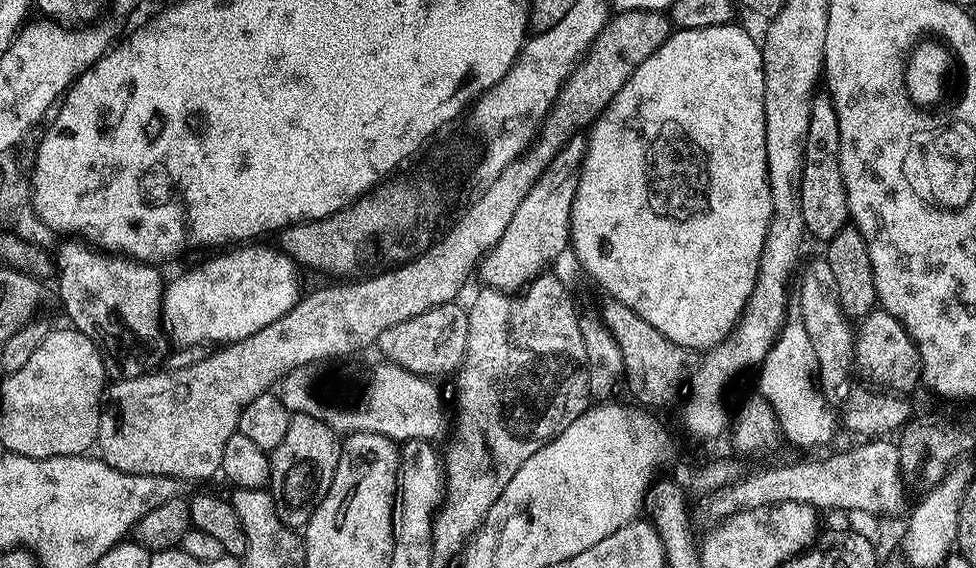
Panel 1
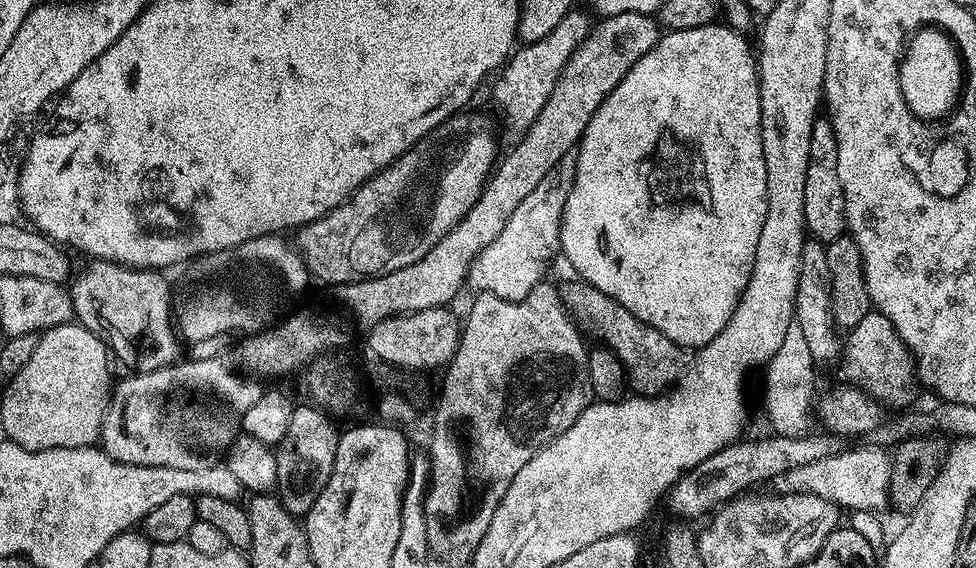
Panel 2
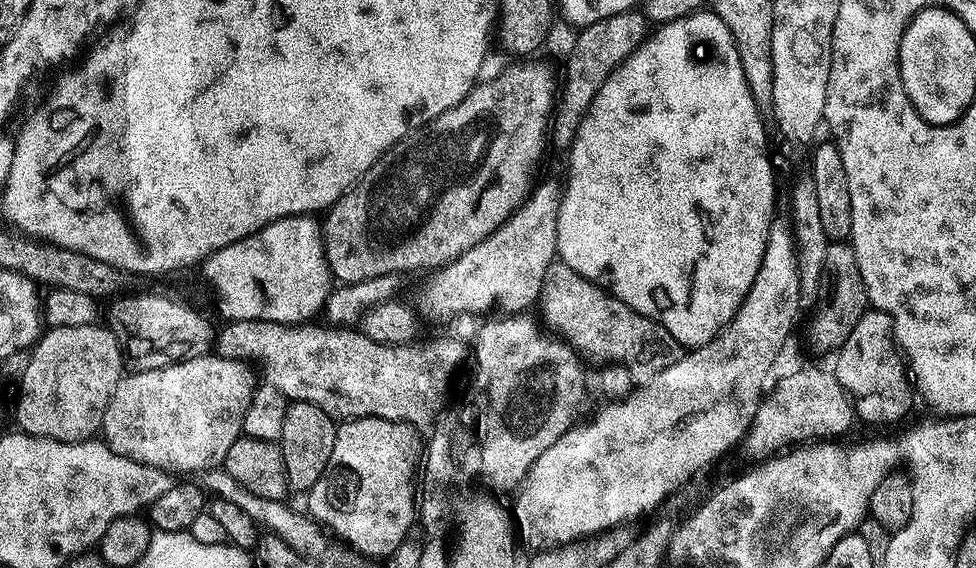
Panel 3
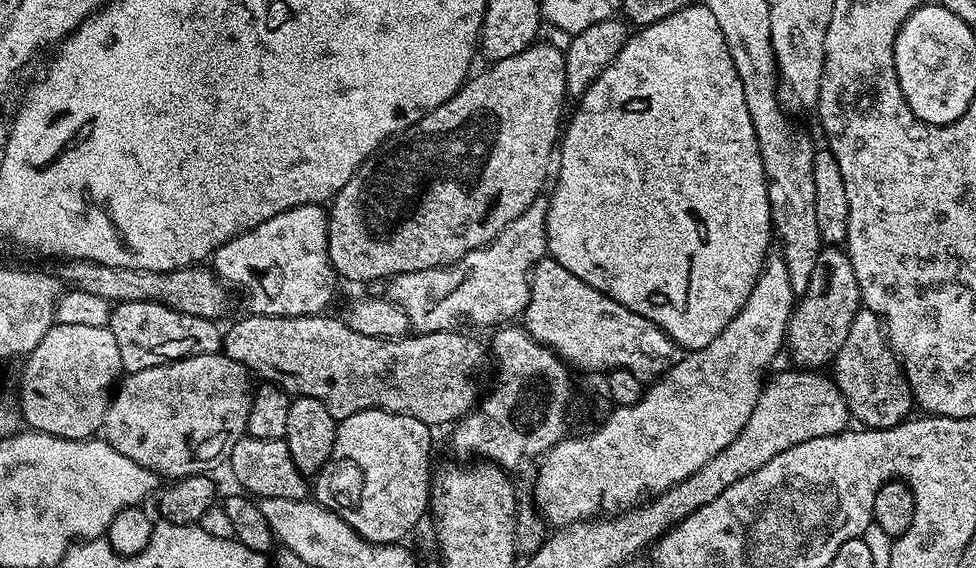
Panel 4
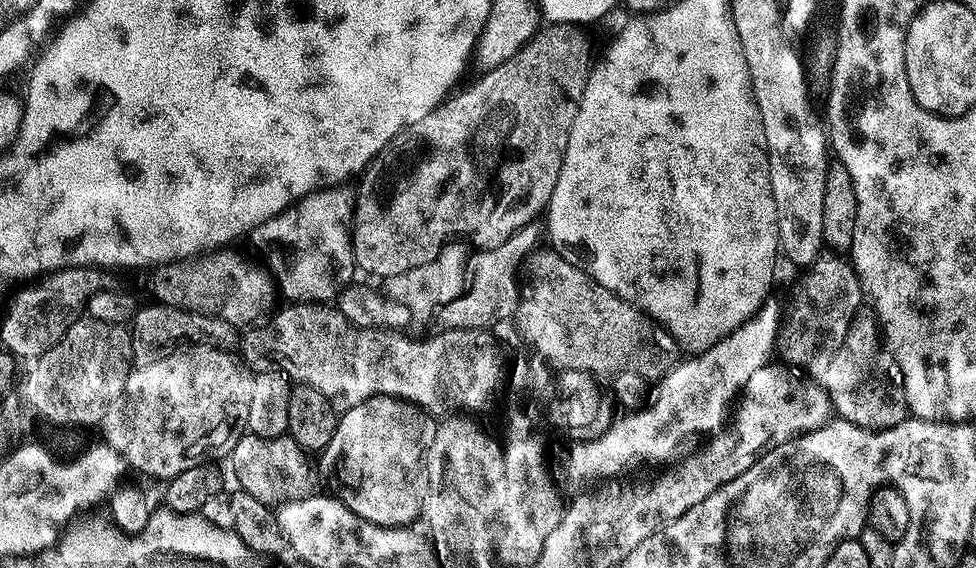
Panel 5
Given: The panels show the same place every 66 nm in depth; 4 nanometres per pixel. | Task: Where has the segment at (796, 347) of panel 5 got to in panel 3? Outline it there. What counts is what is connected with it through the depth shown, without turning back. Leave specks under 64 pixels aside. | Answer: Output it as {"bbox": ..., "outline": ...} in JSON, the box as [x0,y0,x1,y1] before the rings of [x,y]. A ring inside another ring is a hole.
{"bbox":[812,242,869,353],"outline":[[[832,242],[826,250],[824,263],[824,279],[820,286],[820,295],[814,305],[816,314],[812,322],[812,344],[822,351],[831,353],[839,350],[850,338],[854,326],[858,326],[858,318],[869,311],[866,286],[862,282],[862,274],[858,270],[856,255],[851,243]]]}

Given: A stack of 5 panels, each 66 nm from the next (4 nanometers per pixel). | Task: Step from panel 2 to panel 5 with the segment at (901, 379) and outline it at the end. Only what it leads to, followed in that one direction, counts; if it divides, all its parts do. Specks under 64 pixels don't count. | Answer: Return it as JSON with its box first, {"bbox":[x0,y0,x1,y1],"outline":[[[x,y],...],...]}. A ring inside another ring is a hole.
{"bbox":[822,314,910,432],"outline":[[[858,314],[850,322],[844,341],[838,346],[834,358],[830,358],[830,366],[822,373],[822,387],[829,396],[835,415],[872,432],[898,426],[910,416],[908,403],[904,401],[904,389],[893,377],[892,380],[888,377],[888,372],[880,361],[880,352],[882,356],[881,343],[874,335],[873,317]]]}

